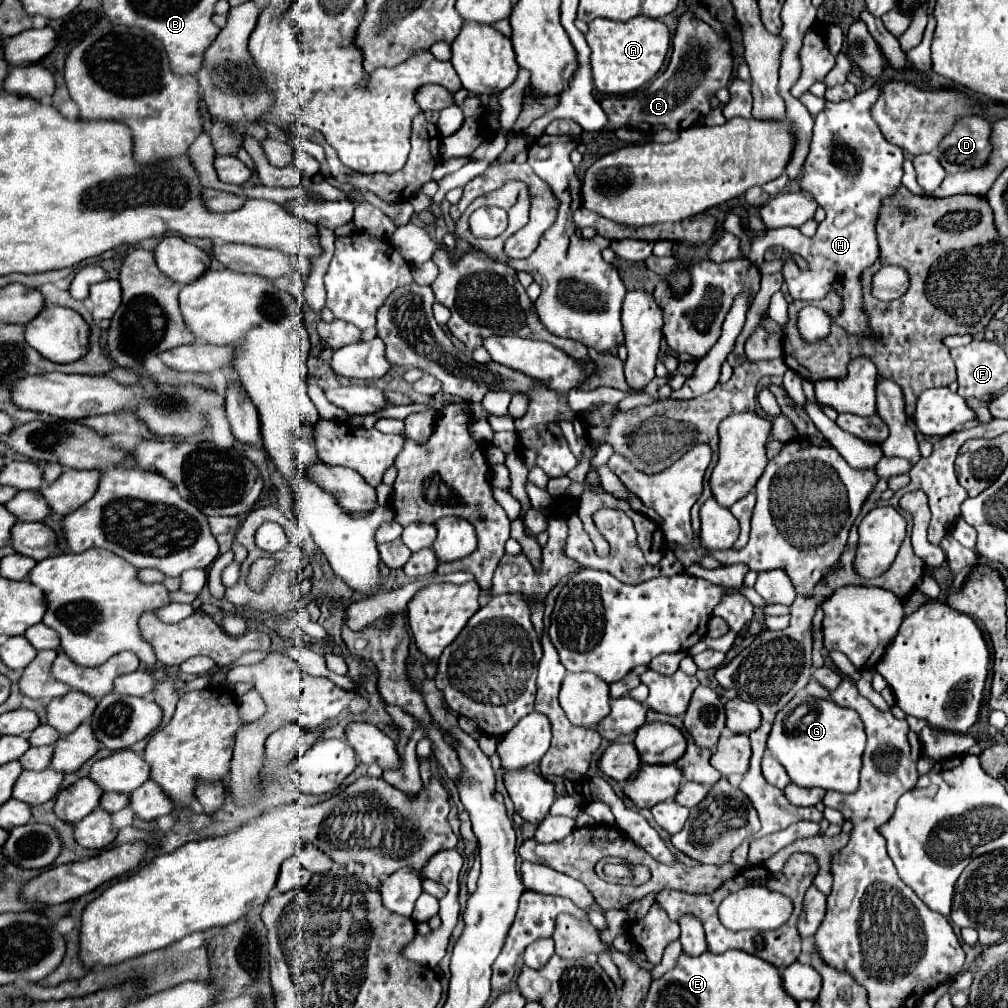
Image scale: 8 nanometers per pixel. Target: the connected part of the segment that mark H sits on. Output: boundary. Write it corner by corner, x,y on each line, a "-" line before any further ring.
873,86
839,104
827,102
825,110
815,118
811,152
805,160
805,172
799,184
803,190
811,192
817,204
825,210
825,220
819,224
817,234
805,238
798,228
769,229
764,235
751,239
751,251
747,257
752,264
760,266
769,247
783,246
785,250
797,252
807,262
807,274
795,262
783,266
783,278
793,300
823,300
829,290
835,290
843,300
839,326
849,336
871,340
877,336
871,334
869,316
863,310
861,274
879,258
875,232
879,210
883,200
901,188
903,176
903,150
889,144
869,116
869,108
879,94
881,88

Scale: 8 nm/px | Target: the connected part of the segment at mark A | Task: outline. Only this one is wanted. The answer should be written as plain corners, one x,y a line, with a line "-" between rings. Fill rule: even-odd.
637,16
631,18
629,22
613,22
597,18
589,22
589,32
585,38
591,48
595,90
601,96
625,96
647,84
659,72
669,48
667,26
647,16

